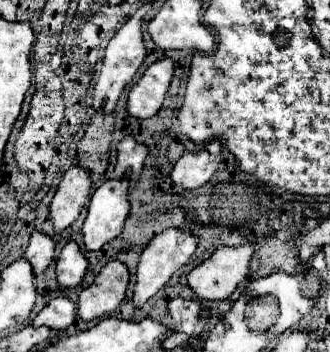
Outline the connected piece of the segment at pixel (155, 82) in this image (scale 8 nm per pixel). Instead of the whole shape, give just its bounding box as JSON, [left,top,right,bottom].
[127,59,175,119]

